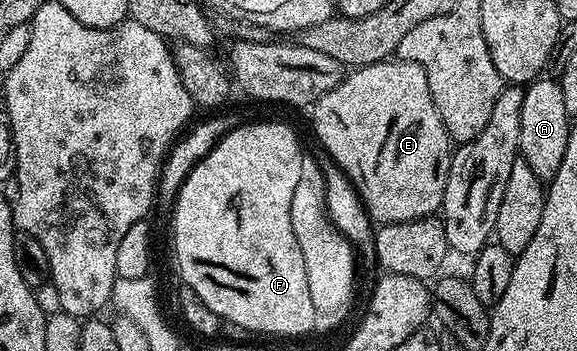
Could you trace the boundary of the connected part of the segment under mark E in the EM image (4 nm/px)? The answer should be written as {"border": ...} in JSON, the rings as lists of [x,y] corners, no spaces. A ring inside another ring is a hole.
{"border":[[[388,60],[352,69],[343,81],[337,84],[337,88],[325,92],[313,103],[309,113],[311,113],[311,126],[315,129],[314,141],[327,150],[331,160],[344,171],[348,180],[355,186],[355,190],[363,202],[363,207],[367,210],[367,214],[373,223],[386,224],[429,218],[442,207],[443,197],[445,196],[445,180],[449,176],[449,168],[451,167],[453,143],[447,134],[445,124],[441,124],[441,116],[437,116],[437,108],[433,104],[433,96],[429,92],[429,80],[425,77],[425,68],[421,68],[421,64],[413,64],[402,60]]]}

